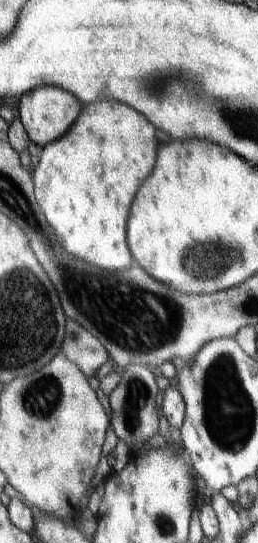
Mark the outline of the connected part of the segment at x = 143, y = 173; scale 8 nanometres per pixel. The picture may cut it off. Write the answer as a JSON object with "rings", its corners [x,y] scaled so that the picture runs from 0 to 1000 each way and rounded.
{"rings":[[[446,182],[388,184],[318,193],[275,236],[229,258],[163,271],[159,289],[132,295],[120,313],[136,365],[229,446],[283,475],[422,501],[492,497],[523,486],[492,453],[492,400],[523,359],[601,309],[616,263],[601,238],[492,192]]]}

